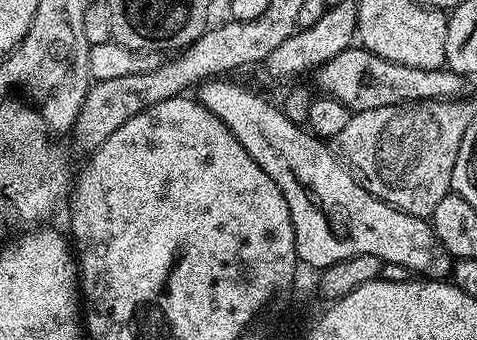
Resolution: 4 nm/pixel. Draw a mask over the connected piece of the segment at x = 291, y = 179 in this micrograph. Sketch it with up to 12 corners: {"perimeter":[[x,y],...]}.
{"perimeter":[[233,79],[195,100],[287,199],[302,266],[375,255],[452,274],[426,218],[373,197],[308,128]]}

